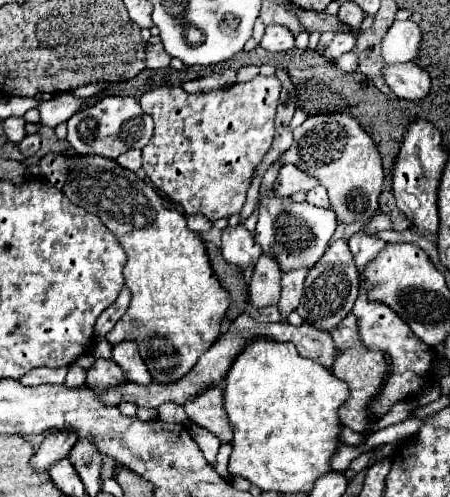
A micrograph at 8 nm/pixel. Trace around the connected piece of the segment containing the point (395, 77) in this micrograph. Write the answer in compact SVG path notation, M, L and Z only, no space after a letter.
M415 62L393 64L383 70L389 88L403 100L423 100L431 92L431 78Z

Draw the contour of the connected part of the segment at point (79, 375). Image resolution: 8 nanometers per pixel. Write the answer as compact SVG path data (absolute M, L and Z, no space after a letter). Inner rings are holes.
M71 364L69 372L67 372L67 378L65 378L65 384L67 386L75 386L75 384L81 386L81 384L85 384L85 376L87 376L87 372L81 366Z

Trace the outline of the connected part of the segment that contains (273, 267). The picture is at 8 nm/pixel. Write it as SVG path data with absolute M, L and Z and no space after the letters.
M263 254L253 270L249 284L249 300L257 308L265 308L279 302L281 294L281 270L273 256Z

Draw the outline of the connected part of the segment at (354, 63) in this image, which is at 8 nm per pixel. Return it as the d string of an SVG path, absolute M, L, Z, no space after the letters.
M349 52L349 54L343 54L337 62L335 62L337 68L341 68L343 72L355 72L357 66L359 66L359 56L355 52Z

